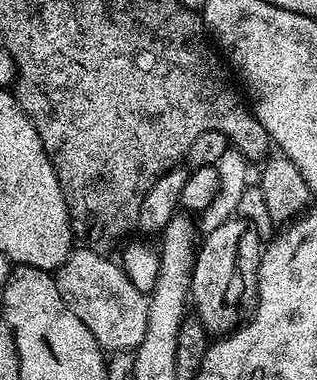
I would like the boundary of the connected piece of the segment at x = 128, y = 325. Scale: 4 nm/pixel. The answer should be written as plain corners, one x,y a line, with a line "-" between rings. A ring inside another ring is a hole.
76,247
54,273
55,285
71,313
93,334
104,353
131,352
145,338
148,297
130,282
122,267
104,253

